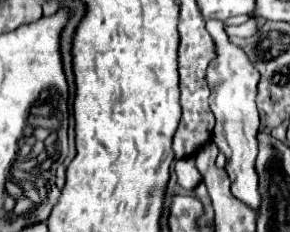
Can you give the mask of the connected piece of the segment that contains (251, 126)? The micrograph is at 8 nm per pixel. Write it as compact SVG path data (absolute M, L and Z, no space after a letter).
M210 19L206 23L206 27L216 43L216 59L208 71L208 83L212 89L210 109L216 117L212 141L226 155L226 173L230 175L234 197L258 213L260 211L260 191L258 191L258 175L254 171L254 161L256 161L256 153L258 153L256 135L258 135L260 119L258 119L258 109L256 109L254 99L256 99L256 85L258 85L260 75L258 75L258 71L254 71L254 65L246 59L246 53L226 39L224 21Z

